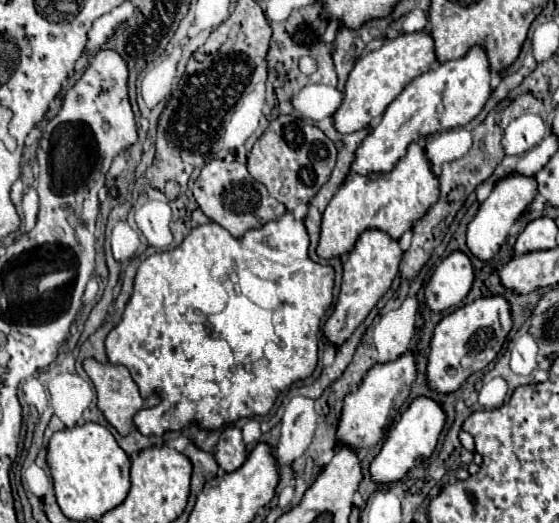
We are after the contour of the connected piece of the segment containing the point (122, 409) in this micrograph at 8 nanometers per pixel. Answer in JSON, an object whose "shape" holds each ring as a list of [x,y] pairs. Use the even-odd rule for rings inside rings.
{"shape":[[[87,359],[87,361],[83,363],[83,367],[85,367],[87,375],[89,375],[89,377],[93,379],[93,383],[95,383],[97,399],[99,399],[99,401],[97,401],[99,411],[105,415],[105,419],[107,419],[121,435],[129,435],[129,431],[133,429],[133,415],[135,415],[139,409],[154,407],[161,400],[156,394],[151,395],[147,399],[141,399],[135,381],[131,379],[129,371],[127,371],[125,367],[121,367],[121,365],[109,365],[109,363],[101,365],[101,363],[93,361],[93,359]]]}

